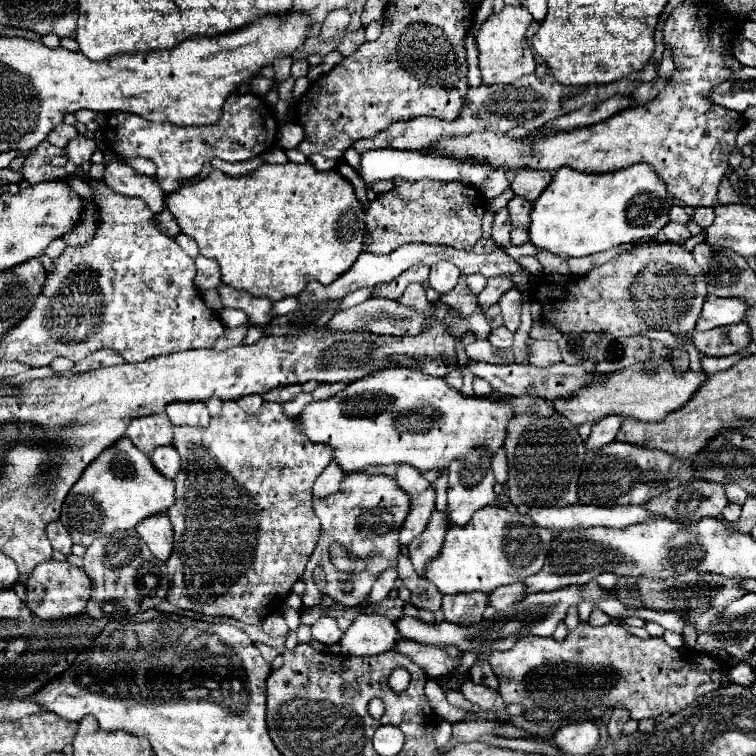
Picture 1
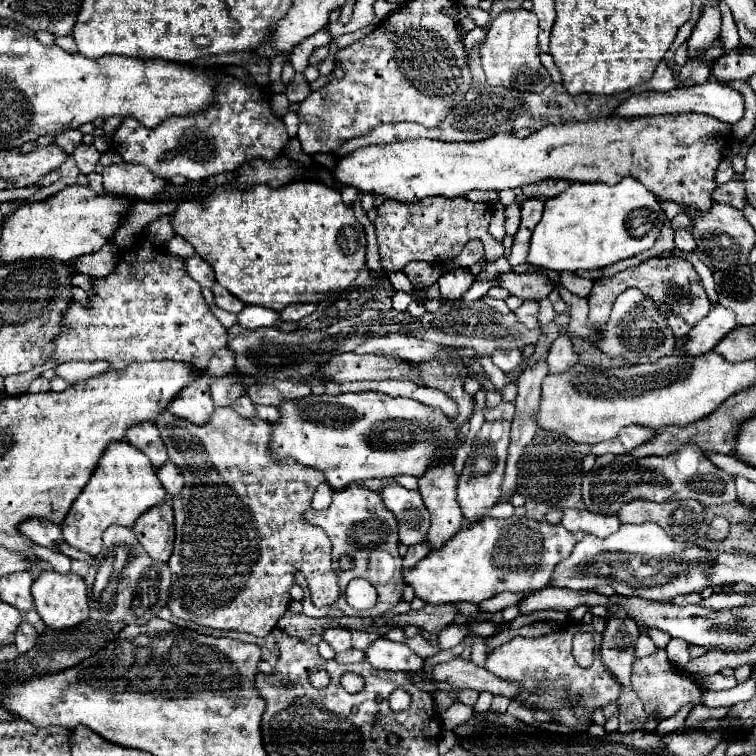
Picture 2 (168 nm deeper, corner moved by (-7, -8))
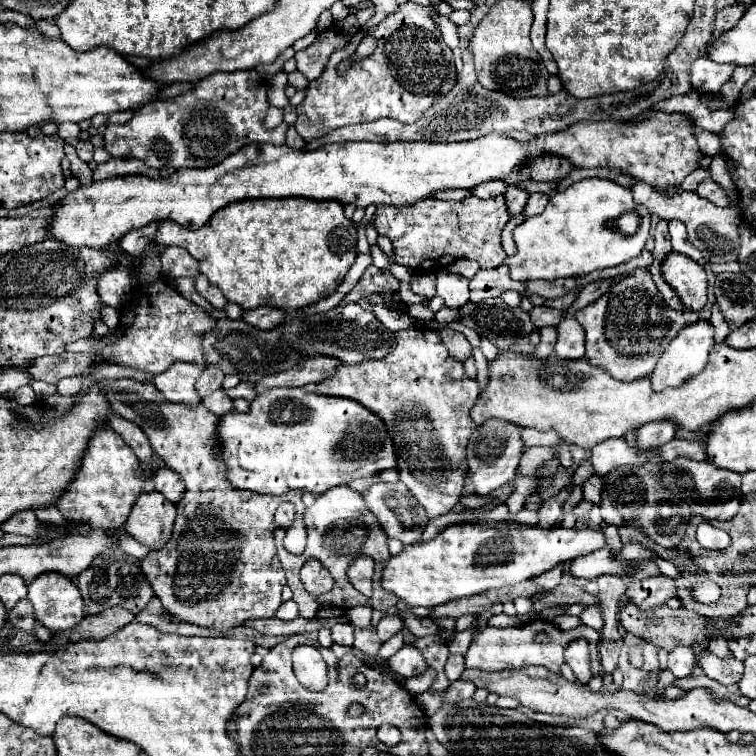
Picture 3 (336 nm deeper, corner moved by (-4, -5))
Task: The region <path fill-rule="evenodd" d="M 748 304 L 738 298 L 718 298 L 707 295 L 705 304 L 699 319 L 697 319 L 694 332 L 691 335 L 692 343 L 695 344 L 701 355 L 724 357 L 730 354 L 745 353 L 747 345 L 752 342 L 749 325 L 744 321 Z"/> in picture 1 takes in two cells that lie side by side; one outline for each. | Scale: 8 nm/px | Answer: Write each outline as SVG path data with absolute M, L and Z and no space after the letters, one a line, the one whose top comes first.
M707 295L694 330L705 331L742 322L748 308L742 299Z
M746 321L711 330L694 330L691 338L700 354L710 357L745 353L747 345L752 342L750 327Z

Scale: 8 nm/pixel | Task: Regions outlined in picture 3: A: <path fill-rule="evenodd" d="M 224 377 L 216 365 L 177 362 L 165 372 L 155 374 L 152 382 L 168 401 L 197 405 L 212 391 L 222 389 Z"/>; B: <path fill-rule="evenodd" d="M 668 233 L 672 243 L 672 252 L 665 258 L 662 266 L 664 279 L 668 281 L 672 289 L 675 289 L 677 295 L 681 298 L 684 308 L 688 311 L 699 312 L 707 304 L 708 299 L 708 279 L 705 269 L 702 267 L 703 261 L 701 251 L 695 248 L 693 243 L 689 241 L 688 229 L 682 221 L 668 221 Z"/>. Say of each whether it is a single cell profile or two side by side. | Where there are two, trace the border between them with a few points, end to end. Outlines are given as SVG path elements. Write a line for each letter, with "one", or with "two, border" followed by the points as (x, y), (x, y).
A: two, border (204, 366), (194, 385), (196, 394), (201, 399)
B: two, border (672, 252), (681, 252), (700, 262)

